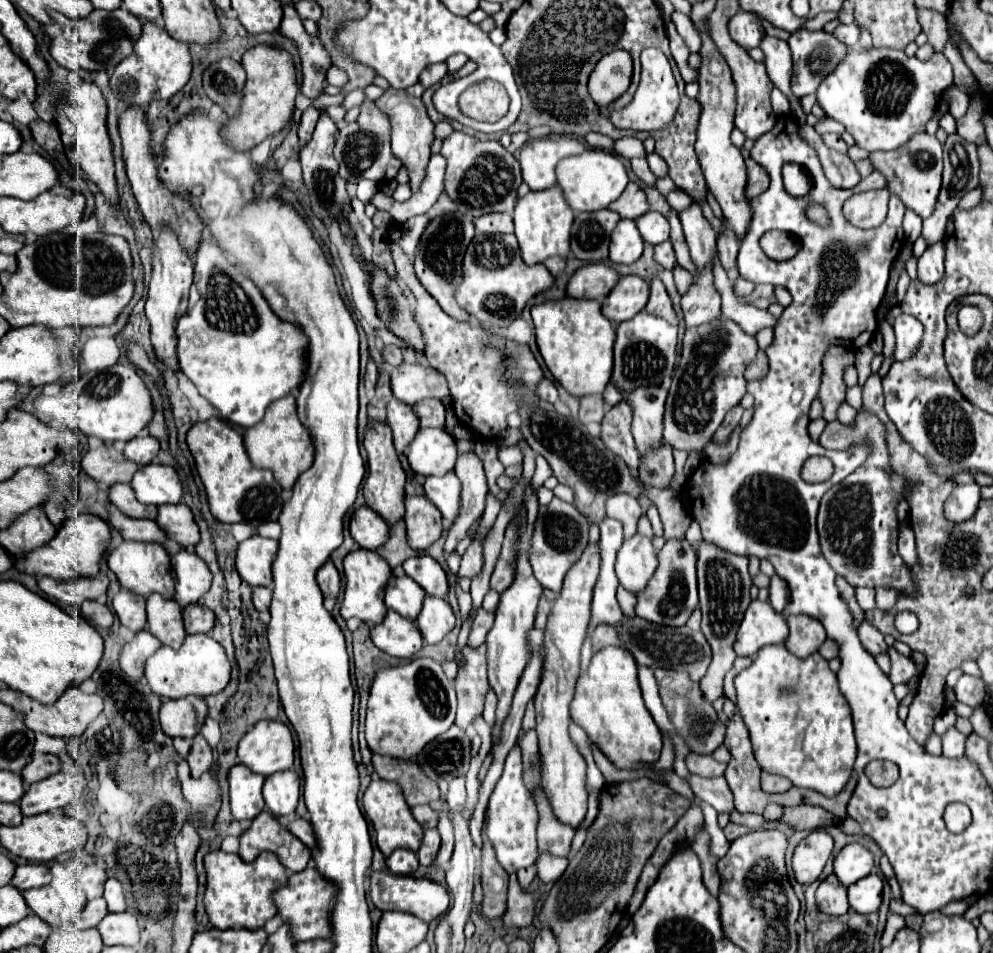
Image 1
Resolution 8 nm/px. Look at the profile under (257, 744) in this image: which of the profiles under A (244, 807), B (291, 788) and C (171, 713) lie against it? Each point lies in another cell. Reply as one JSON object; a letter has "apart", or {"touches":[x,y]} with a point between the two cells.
{"A":{"touches":[252,769]},"B":{"touches":[280,771]},"C":"apart"}

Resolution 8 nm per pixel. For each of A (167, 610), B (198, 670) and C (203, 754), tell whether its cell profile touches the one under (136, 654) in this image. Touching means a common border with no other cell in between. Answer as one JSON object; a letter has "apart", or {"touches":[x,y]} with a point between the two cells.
{"A":{"touches":[154,636]},"B":{"touches":[146,661]},"C":"apart"}

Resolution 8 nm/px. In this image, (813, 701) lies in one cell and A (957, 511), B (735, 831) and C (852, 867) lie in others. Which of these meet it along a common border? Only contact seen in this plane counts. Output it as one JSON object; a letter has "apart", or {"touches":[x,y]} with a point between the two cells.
{"A":"apart","B":"apart","C":"apart"}

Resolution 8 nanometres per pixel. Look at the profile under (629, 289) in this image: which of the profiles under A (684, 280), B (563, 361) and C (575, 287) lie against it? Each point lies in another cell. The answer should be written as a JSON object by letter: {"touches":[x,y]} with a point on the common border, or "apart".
{"A":"apart","B":{"touches":[605,316]},"C":{"touches":[611,289]}}

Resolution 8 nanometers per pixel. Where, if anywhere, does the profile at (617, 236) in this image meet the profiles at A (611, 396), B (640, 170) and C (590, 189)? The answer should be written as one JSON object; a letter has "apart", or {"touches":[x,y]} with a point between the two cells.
{"A":"apart","B":"apart","C":"apart"}

